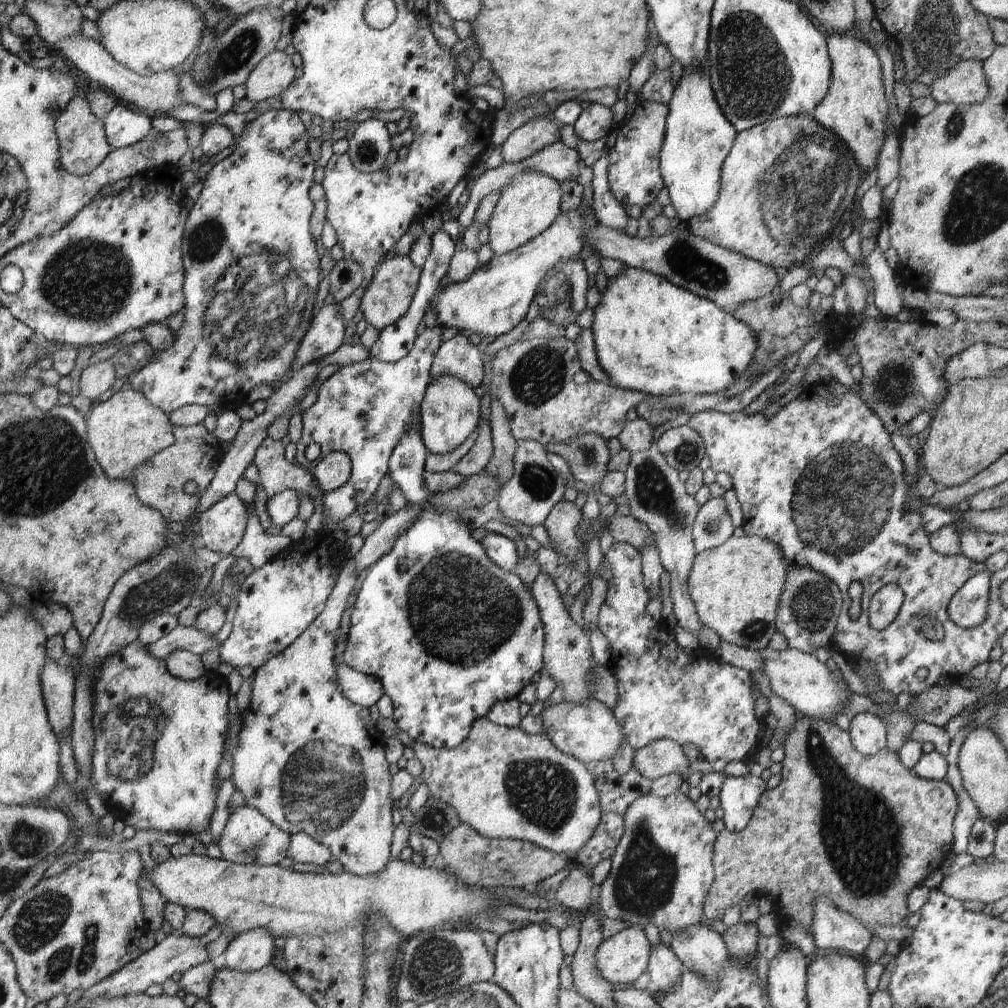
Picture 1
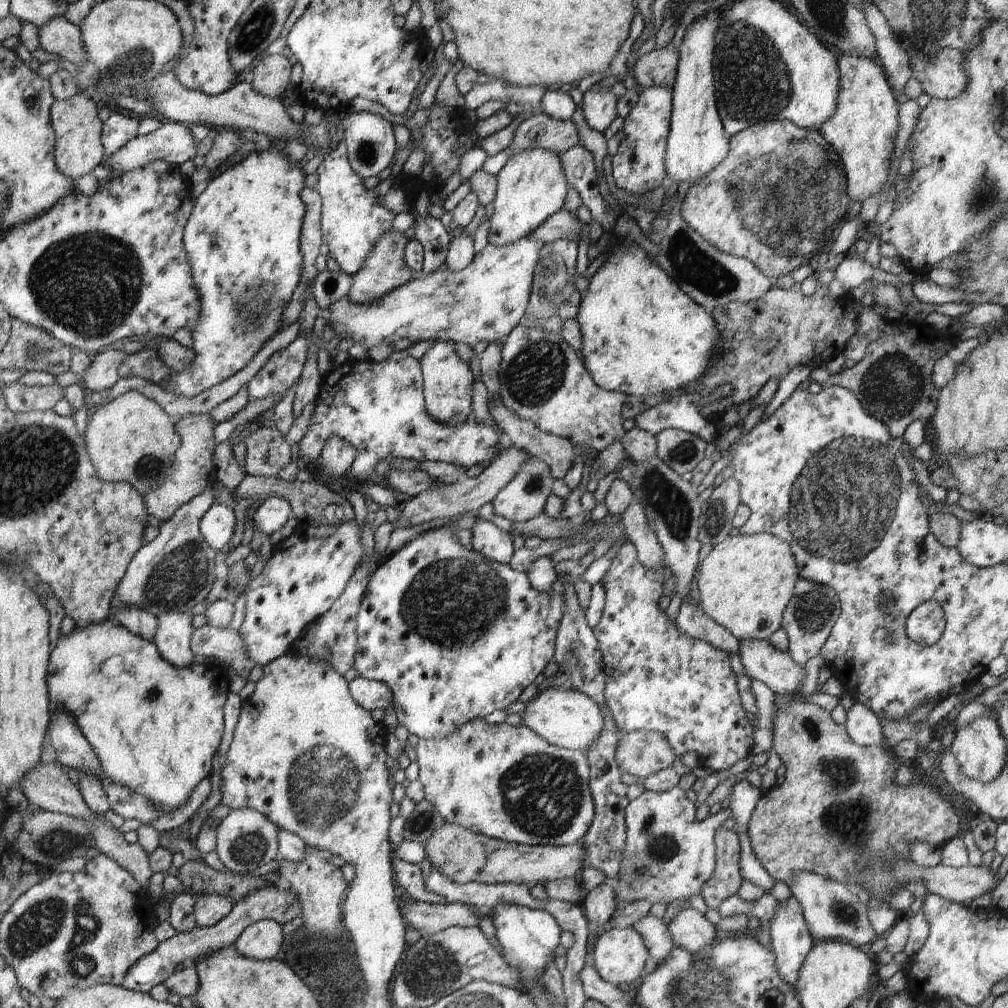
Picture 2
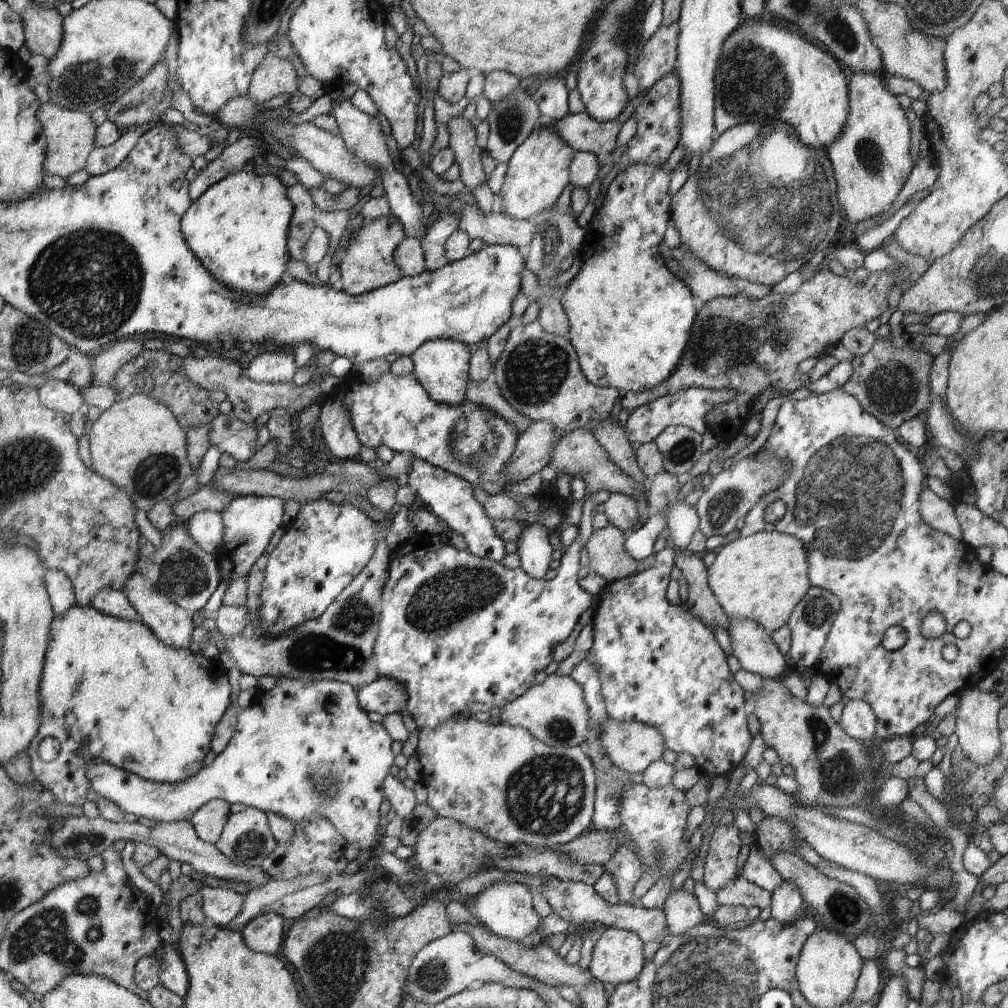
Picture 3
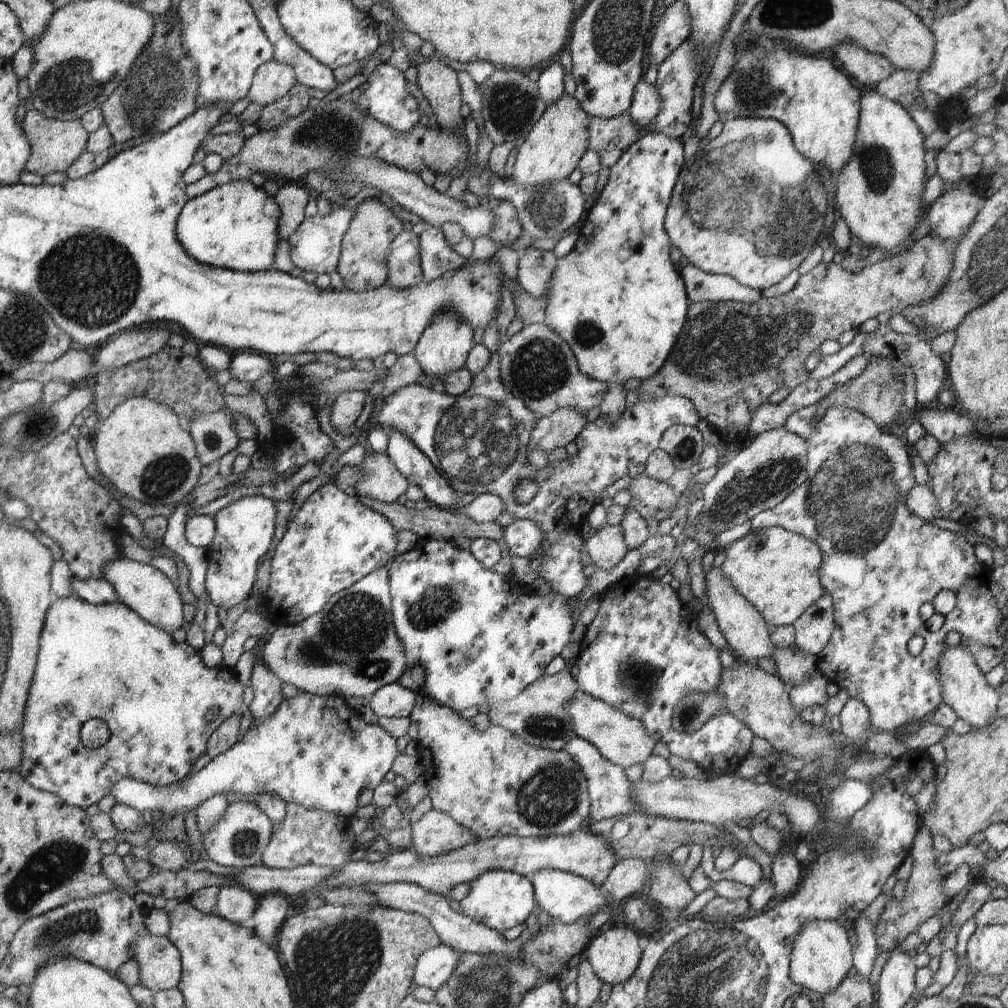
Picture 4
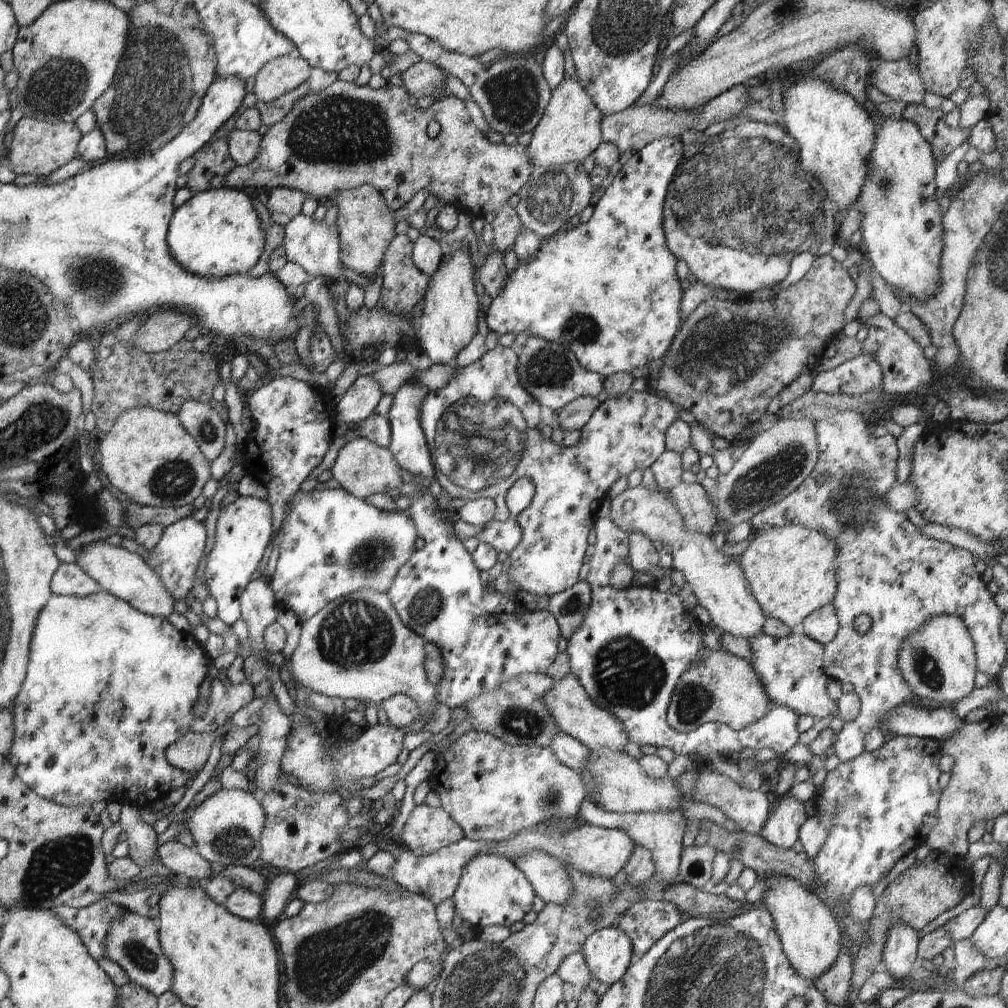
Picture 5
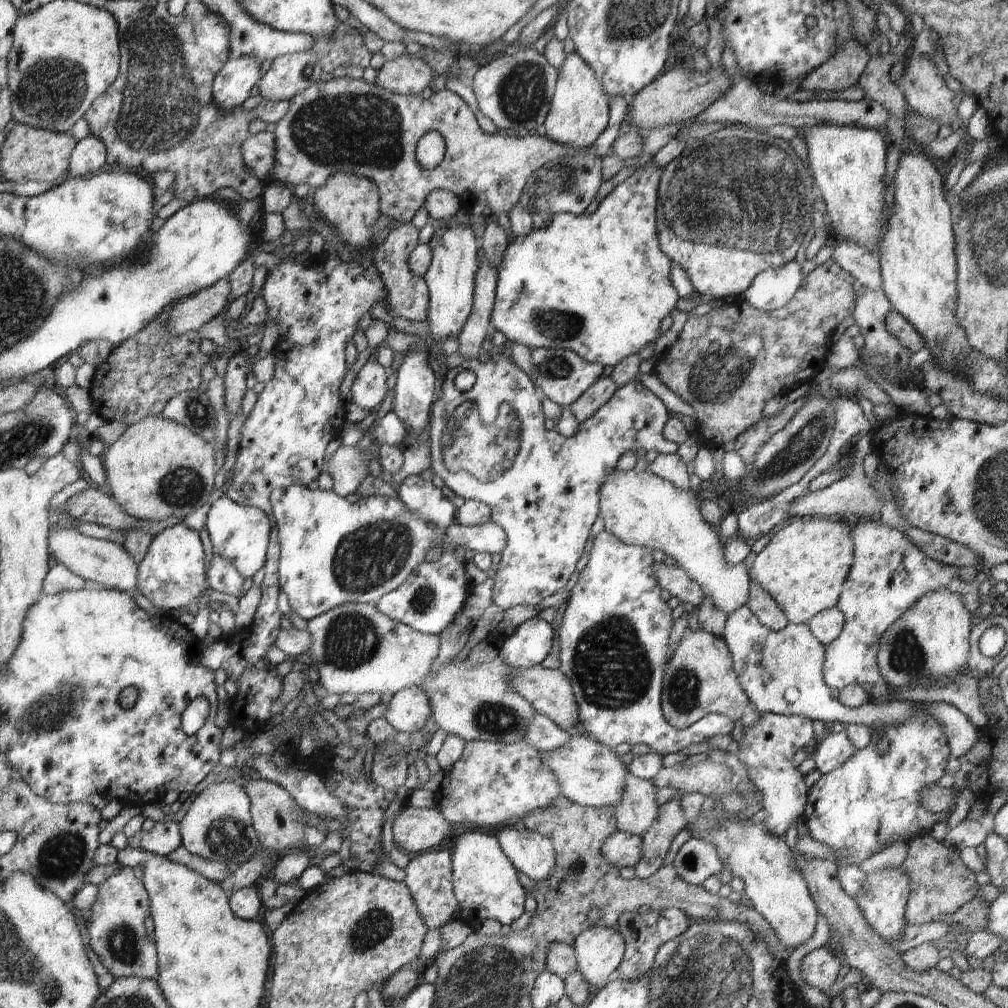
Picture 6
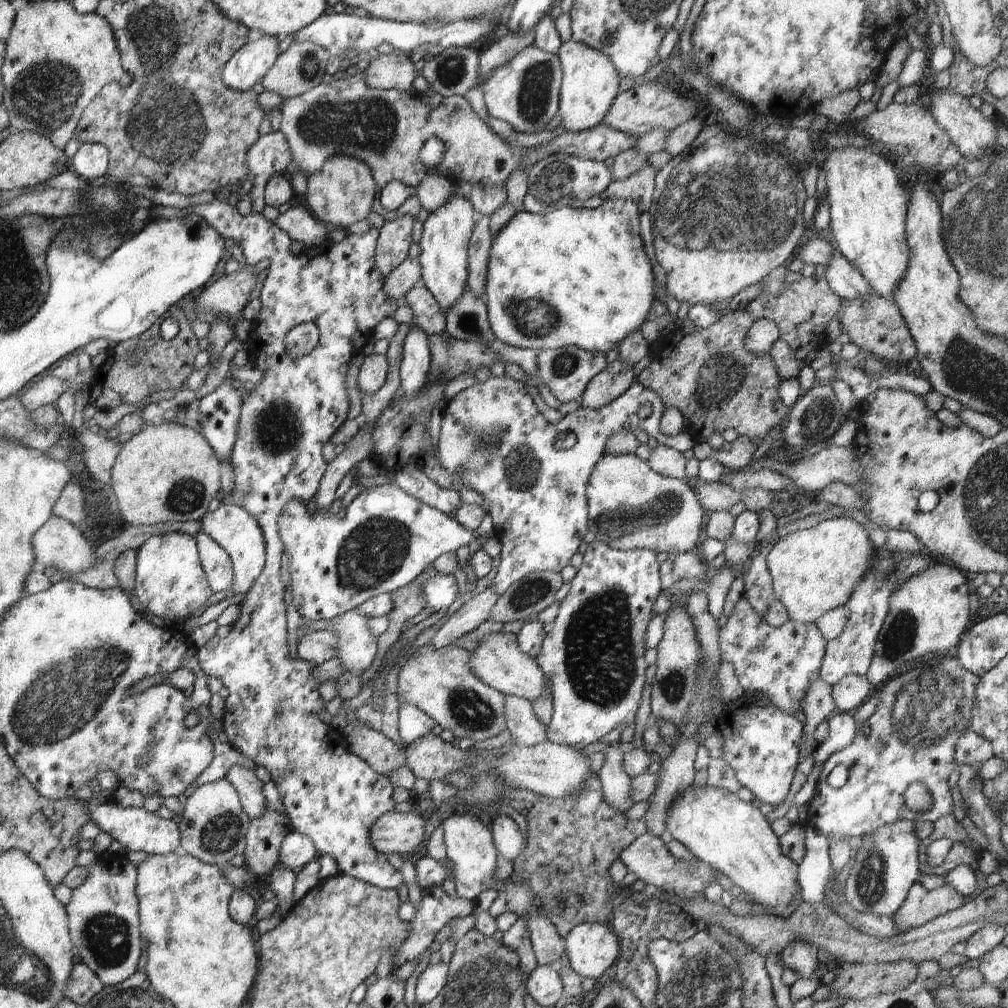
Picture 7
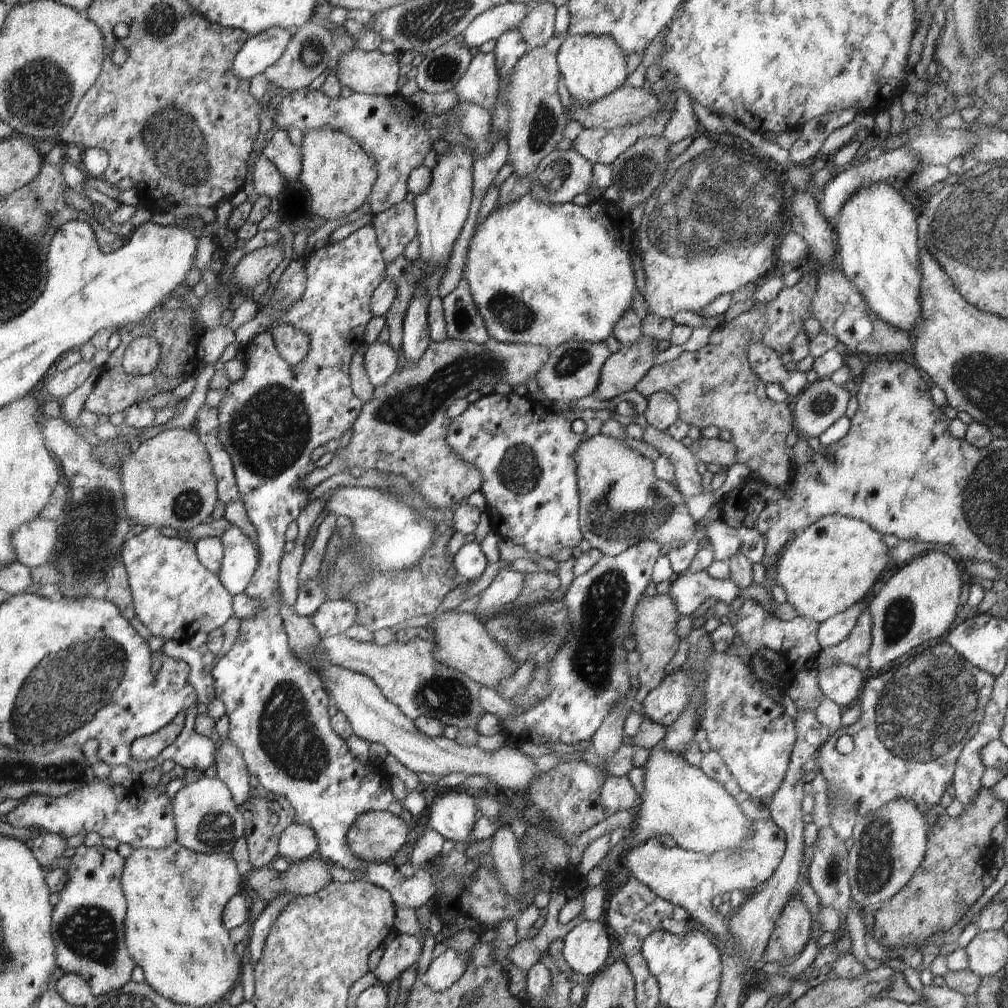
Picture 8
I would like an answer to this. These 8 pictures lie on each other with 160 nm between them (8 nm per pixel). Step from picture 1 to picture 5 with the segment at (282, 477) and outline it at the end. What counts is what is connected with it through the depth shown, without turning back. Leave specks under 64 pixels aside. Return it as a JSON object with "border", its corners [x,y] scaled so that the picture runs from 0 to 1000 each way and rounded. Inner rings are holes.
{"border":[[[187,397],[179,403],[176,415],[194,437],[200,452],[210,459],[223,443],[224,420],[207,401]]]}

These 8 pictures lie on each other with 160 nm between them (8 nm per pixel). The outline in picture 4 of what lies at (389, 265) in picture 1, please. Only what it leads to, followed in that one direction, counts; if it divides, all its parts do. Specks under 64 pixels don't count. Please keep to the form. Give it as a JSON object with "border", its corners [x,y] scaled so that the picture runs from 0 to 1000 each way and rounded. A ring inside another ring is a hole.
{"border":[[[365,196],[361,200],[355,202],[352,212],[349,214],[349,219],[346,221],[346,226],[341,232],[338,239],[338,252],[336,255],[336,262],[334,270],[337,271],[341,279],[341,285],[345,286],[351,291],[362,290],[371,286],[377,286],[384,281],[385,266],[384,257],[389,238],[399,230],[401,220],[394,216],[394,214],[381,201],[375,197]]]}

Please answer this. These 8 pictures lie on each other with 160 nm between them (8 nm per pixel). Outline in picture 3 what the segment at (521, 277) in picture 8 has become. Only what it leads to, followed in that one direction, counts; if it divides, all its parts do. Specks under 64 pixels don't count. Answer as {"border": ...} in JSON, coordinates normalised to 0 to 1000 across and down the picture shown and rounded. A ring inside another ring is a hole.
{"border":[[[662,161],[658,164],[649,162],[627,162],[619,166],[607,179],[603,189],[600,191],[595,204],[591,204],[590,210],[583,220],[581,234],[579,235],[576,246],[573,248],[577,263],[571,274],[563,282],[563,285],[556,297],[558,306],[564,317],[564,335],[567,343],[572,349],[574,362],[579,373],[592,384],[601,384],[613,386],[618,391],[622,388],[636,389],[653,383],[660,375],[663,375],[674,360],[677,348],[681,343],[683,334],[686,333],[687,320],[689,318],[690,306],[687,301],[687,289],[677,280],[663,265],[653,249],[653,244],[659,236],[659,230],[665,218],[664,202],[666,194],[663,192],[667,168],[663,166]]]}

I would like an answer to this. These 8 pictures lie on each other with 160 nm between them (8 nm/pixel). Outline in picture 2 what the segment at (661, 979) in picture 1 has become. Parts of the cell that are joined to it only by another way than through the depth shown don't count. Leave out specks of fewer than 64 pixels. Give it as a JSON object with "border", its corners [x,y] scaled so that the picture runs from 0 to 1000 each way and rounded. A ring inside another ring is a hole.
{"border":[[[644,906],[641,911],[635,911],[633,917],[629,917],[628,921],[637,929],[647,954],[657,956],[661,950],[665,950],[670,938],[662,918],[656,911]]]}

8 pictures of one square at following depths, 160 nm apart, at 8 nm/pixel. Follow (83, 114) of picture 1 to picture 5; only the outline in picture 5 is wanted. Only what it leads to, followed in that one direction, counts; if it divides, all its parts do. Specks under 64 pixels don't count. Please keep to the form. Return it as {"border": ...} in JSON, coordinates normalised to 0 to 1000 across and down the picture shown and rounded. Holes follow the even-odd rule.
{"border":[[[28,115],[23,116],[14,127],[7,163],[16,174],[49,175],[76,156],[81,137],[82,134],[74,122],[50,122]]]}

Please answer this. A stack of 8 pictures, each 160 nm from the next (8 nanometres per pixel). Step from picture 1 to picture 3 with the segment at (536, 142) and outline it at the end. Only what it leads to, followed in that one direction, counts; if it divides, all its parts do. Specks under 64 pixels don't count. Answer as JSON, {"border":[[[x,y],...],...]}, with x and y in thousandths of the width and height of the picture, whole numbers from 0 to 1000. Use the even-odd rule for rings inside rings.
{"border":[[[579,110],[576,112],[564,111],[553,121],[548,121],[546,125],[570,150],[589,153],[595,166],[598,166],[603,163],[605,153],[608,153],[612,147],[612,137],[617,124],[611,119],[592,120]]]}

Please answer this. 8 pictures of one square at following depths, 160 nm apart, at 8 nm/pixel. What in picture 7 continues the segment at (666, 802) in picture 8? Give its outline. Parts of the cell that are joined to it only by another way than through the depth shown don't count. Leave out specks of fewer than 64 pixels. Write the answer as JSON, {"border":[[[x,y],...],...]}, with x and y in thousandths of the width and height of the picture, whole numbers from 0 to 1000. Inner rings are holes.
{"border":[[[702,778],[678,784],[664,800],[660,812],[663,830],[676,835],[692,853],[702,856],[707,862],[719,867],[728,878],[734,879],[748,895],[761,901],[768,909],[776,909],[788,891],[791,876],[791,857],[784,853],[773,839],[772,830],[749,795],[739,796],[731,788]]]}

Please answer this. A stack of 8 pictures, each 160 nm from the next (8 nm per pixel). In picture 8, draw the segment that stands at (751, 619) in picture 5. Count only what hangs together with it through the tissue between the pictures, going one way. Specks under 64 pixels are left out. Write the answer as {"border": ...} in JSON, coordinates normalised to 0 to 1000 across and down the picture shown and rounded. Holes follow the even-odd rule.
{"border":[[[593,430],[573,441],[568,457],[574,492],[575,526],[586,544],[593,544],[597,550],[608,553],[638,536],[648,536],[659,542],[669,537],[682,539],[688,534],[691,520],[679,500],[678,490],[670,481],[650,471],[647,455],[641,453],[637,446],[632,447],[616,437]]]}

